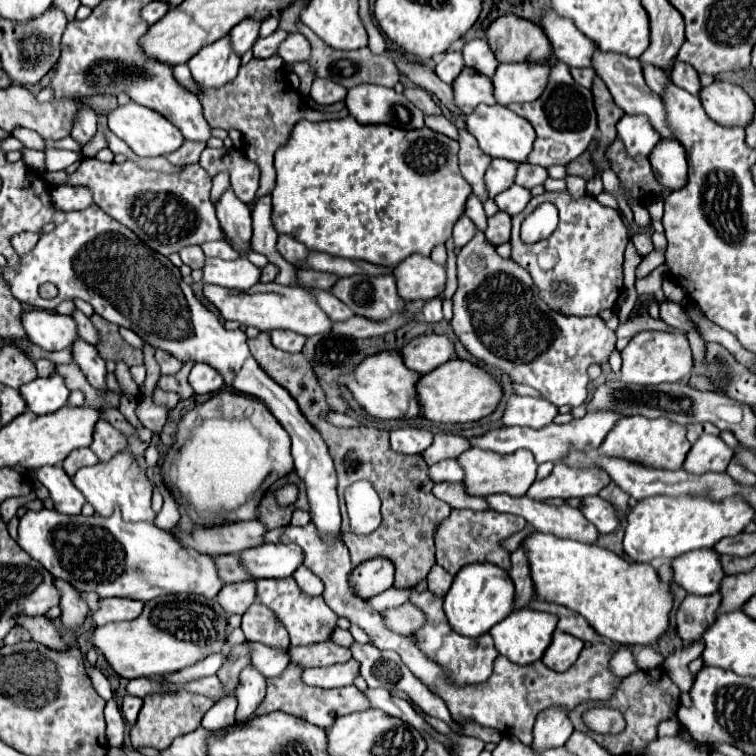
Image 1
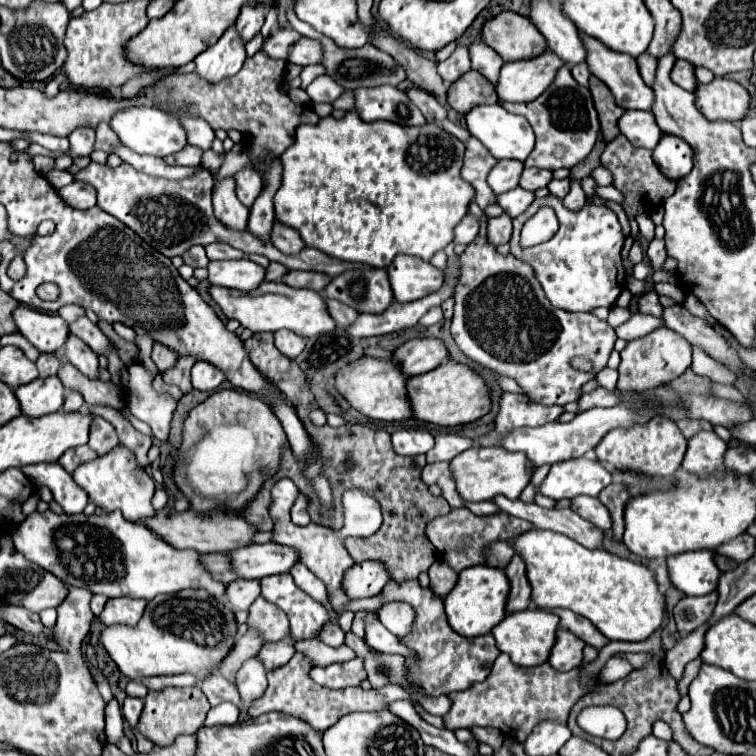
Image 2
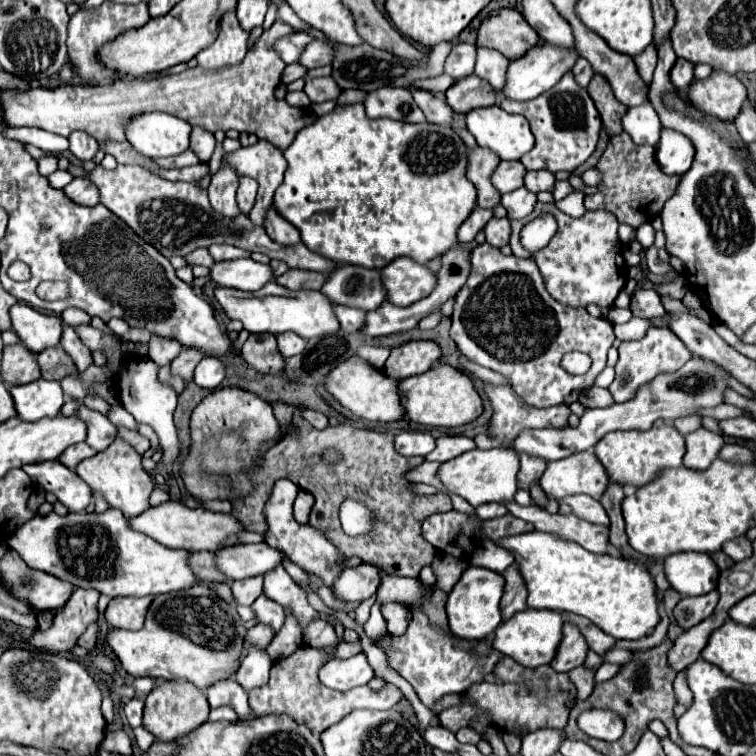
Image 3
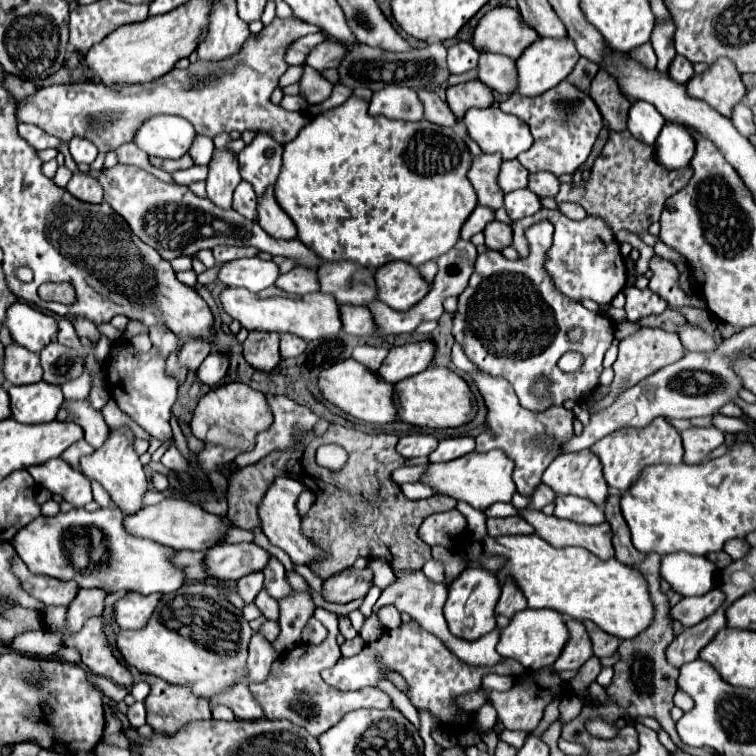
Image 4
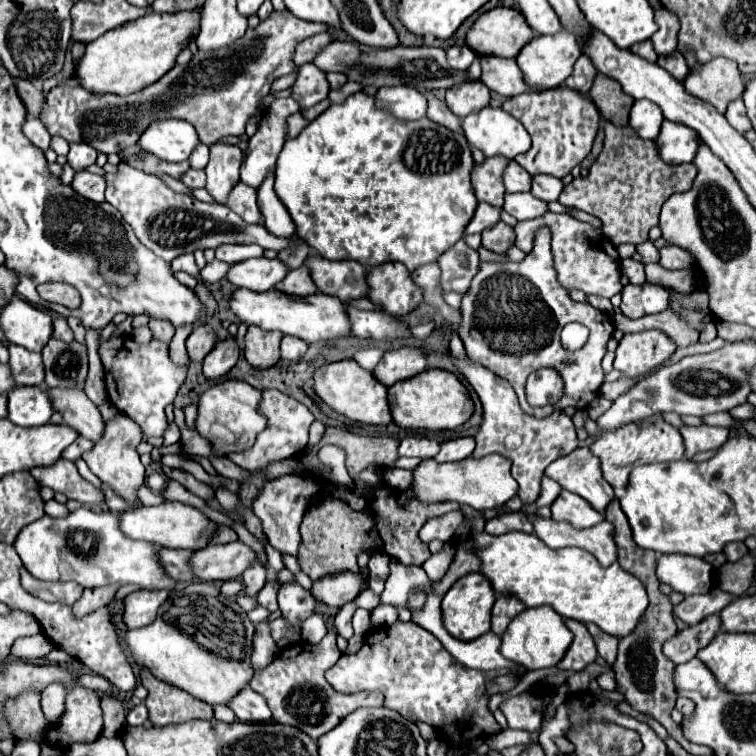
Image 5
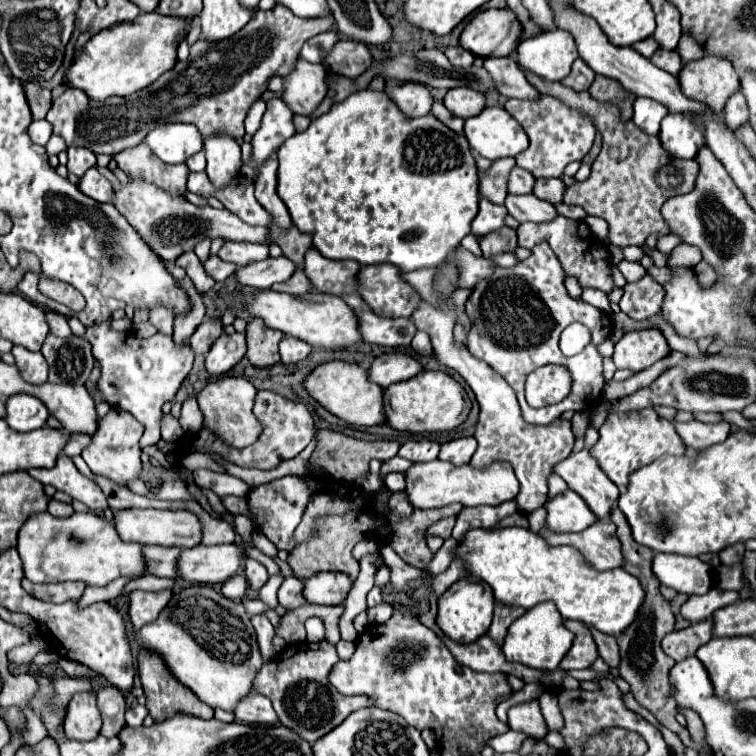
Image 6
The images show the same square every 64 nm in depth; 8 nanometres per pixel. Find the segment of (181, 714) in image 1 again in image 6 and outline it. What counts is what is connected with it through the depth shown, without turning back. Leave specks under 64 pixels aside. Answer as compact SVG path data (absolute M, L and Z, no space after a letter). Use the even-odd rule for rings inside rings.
M140 652L138 654L138 670L140 670L142 688L146 694L146 708L154 720L164 720L178 710L184 710L188 714L194 714L194 716L200 716L206 720L214 716L214 710L210 706L200 702L198 696L190 688L184 688L184 684L180 684L172 676L172 672L168 672L168 668L164 668L164 660L160 660L160 656L156 656L156 652Z

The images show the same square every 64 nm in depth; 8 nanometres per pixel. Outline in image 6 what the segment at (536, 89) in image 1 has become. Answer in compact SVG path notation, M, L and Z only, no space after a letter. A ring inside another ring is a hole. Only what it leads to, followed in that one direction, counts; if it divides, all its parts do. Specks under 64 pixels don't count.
M552 30L532 36L516 48L516 54L518 62L526 70L552 82L566 78L572 62L578 58L574 38L566 30Z

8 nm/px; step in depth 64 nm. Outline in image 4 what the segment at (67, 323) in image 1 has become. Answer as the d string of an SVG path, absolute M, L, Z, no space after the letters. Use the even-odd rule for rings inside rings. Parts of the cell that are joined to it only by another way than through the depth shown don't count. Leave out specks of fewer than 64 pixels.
M18 300L8 308L4 326L10 330L12 340L30 352L40 352L48 342L56 340L58 332L54 316Z

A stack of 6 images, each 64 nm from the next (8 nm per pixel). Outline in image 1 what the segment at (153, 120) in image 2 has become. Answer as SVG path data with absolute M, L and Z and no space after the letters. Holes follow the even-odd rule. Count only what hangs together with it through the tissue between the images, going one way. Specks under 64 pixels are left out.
M126 104L108 112L108 128L138 156L164 156L184 144L184 136L174 124L170 124L162 114L156 114L152 108L140 104Z

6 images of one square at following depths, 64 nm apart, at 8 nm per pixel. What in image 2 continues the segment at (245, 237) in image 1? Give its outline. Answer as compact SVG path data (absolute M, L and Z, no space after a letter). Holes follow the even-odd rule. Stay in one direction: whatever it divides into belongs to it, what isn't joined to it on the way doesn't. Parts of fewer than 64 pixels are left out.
M232 176L214 182L214 188L212 188L214 214L226 226L244 230L248 226L248 208L244 208L244 204L236 198L234 188L236 188L236 182Z

